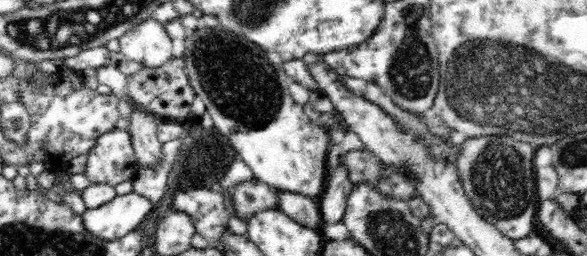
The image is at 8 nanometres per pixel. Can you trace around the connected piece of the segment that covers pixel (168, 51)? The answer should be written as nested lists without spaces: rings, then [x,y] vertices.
[[[153,16],[133,26],[118,40],[120,52],[143,67],[163,66],[173,59],[172,38],[167,34],[164,24]]]

